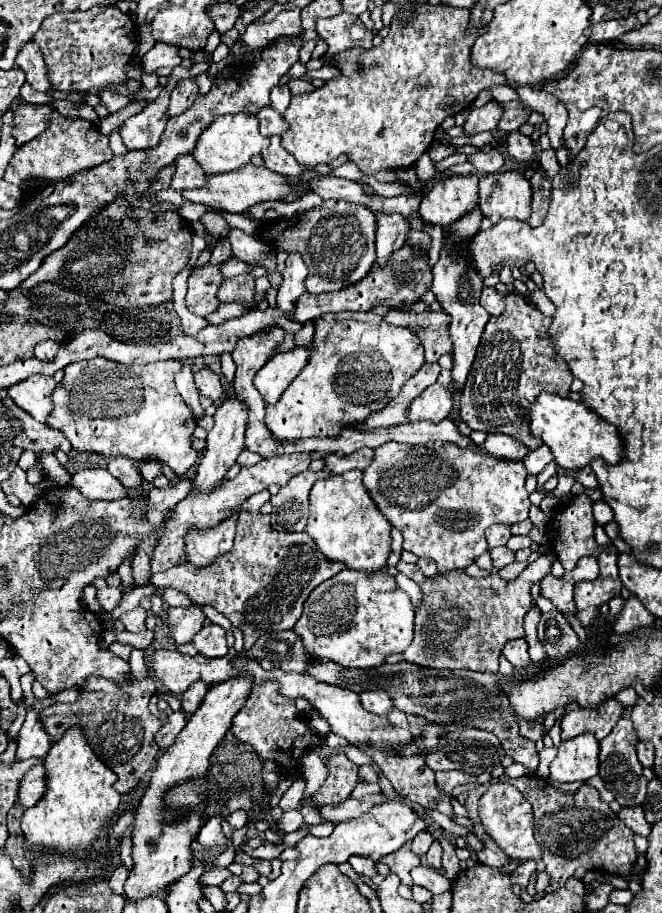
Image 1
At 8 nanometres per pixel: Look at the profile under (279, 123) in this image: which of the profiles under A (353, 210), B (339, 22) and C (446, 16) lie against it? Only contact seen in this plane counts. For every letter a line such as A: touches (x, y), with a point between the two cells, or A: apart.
A: apart
B: apart
C: touches (287, 125)

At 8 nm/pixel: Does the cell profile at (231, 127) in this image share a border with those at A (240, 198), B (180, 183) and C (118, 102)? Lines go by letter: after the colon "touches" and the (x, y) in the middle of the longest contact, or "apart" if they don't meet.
A: touches (230, 171)
B: touches (200, 165)
C: apart

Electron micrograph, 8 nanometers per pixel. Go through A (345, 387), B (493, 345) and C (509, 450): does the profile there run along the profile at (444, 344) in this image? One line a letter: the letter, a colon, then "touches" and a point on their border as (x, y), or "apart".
A: touches (408, 330)
B: apart
C: apart

